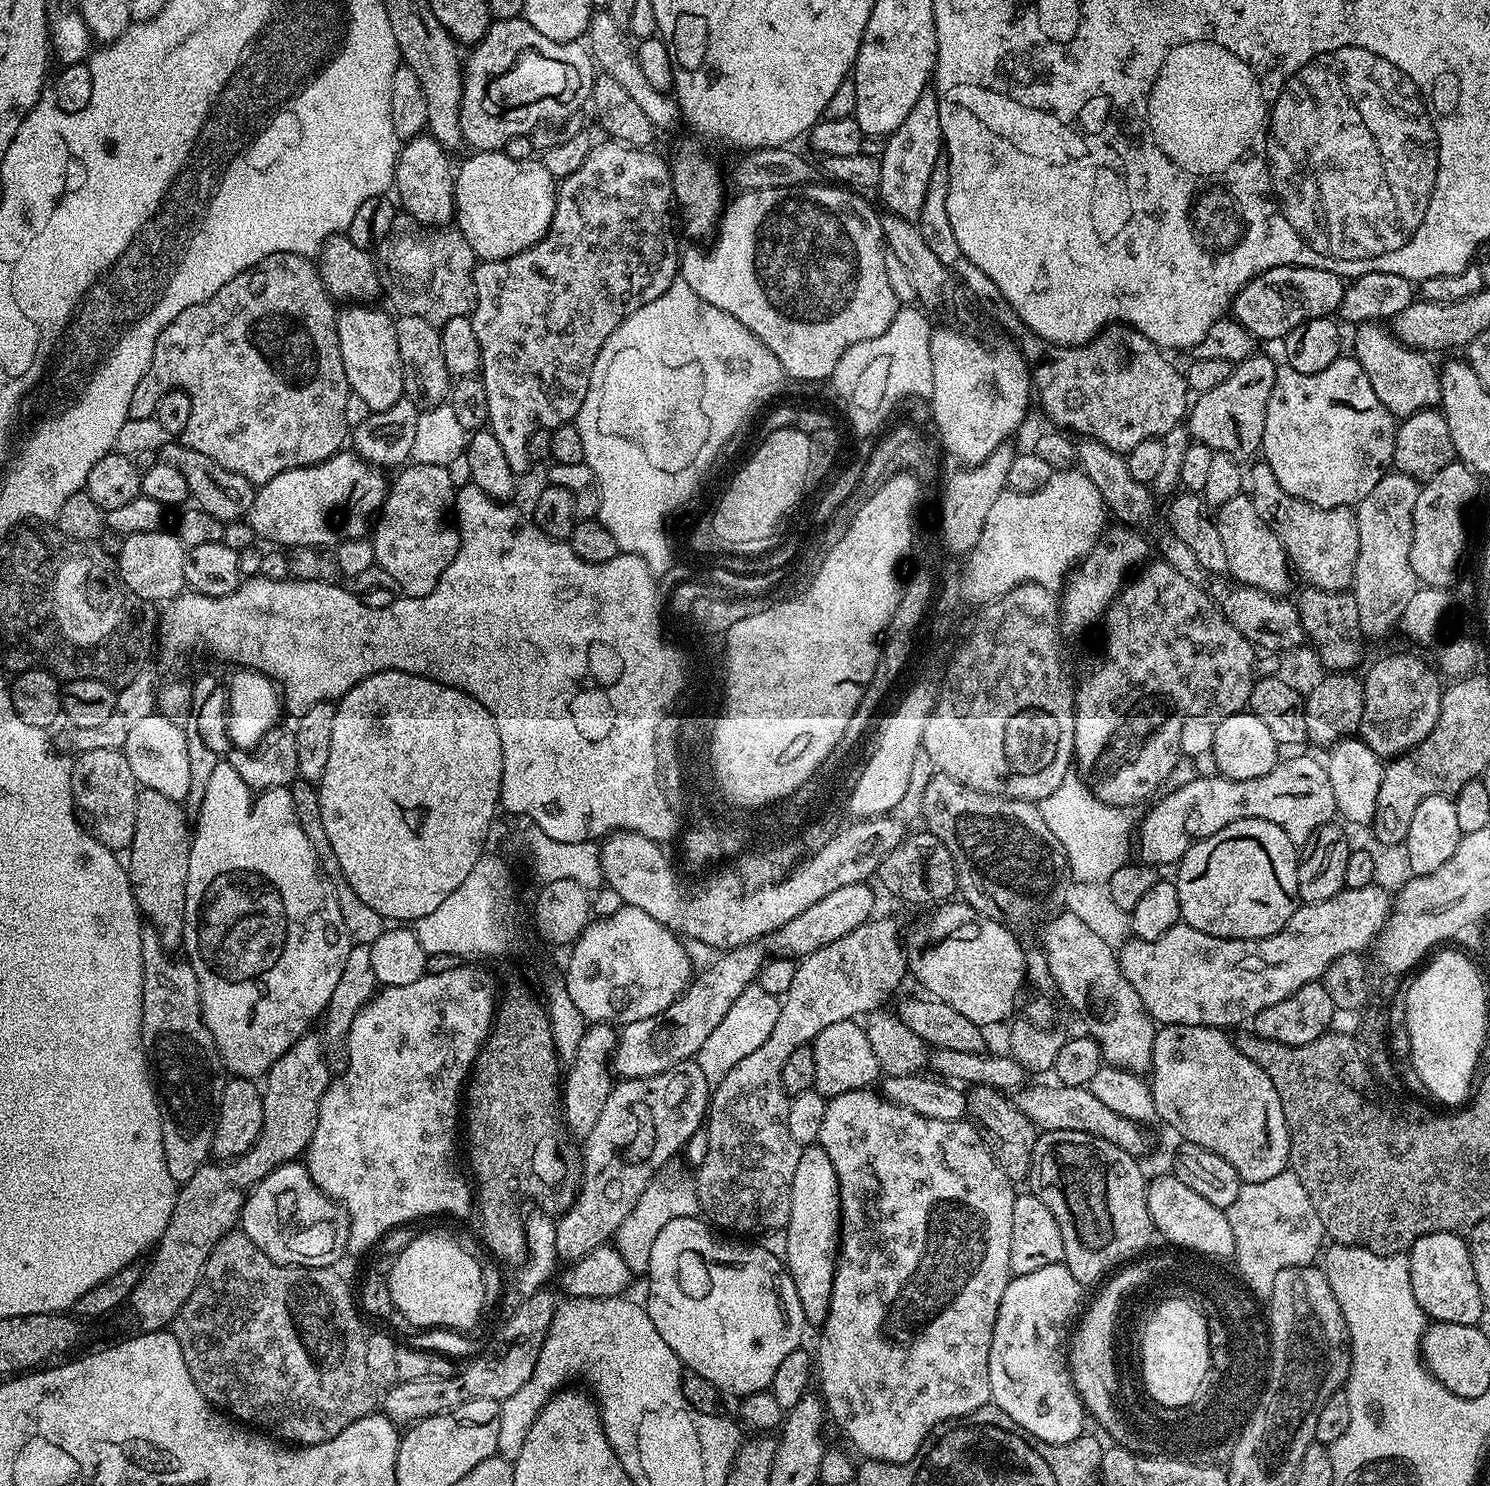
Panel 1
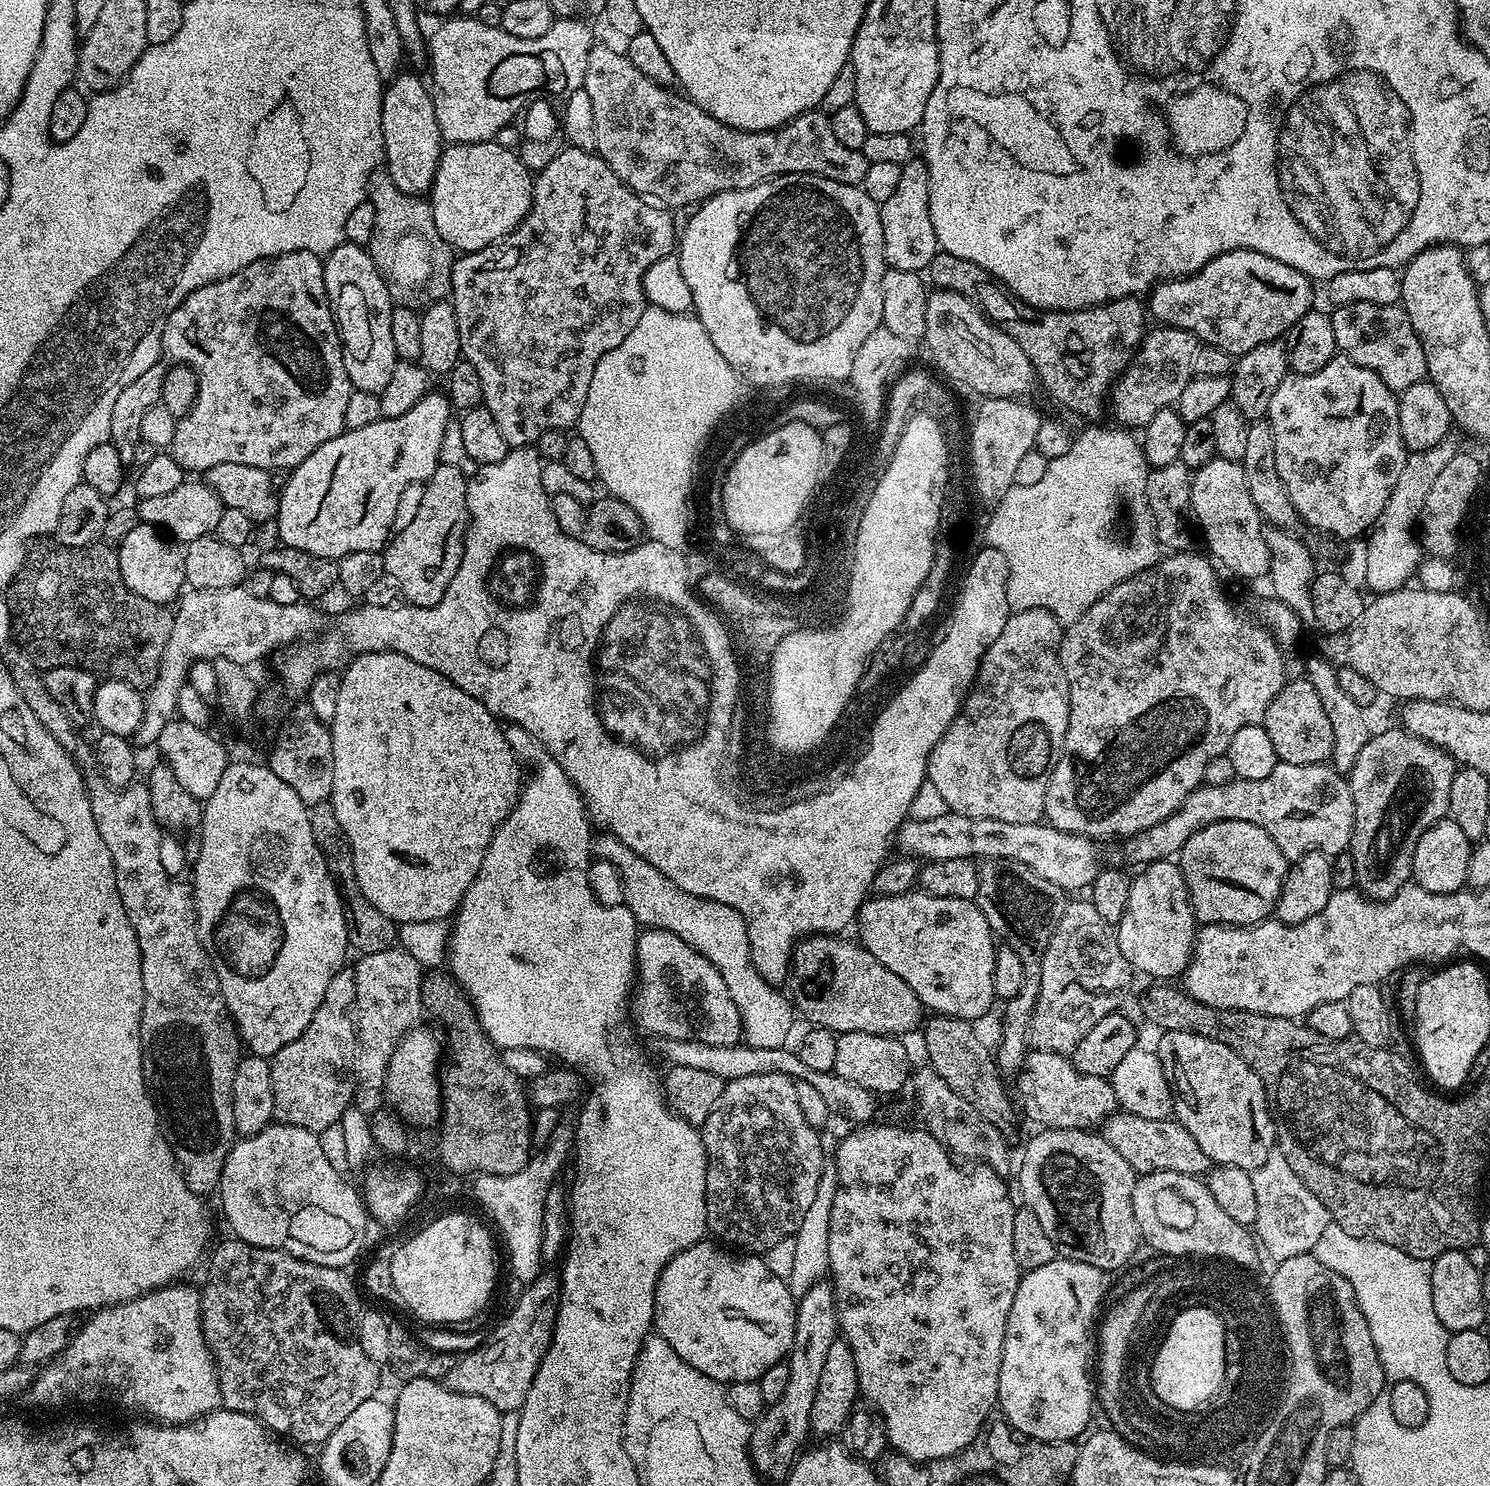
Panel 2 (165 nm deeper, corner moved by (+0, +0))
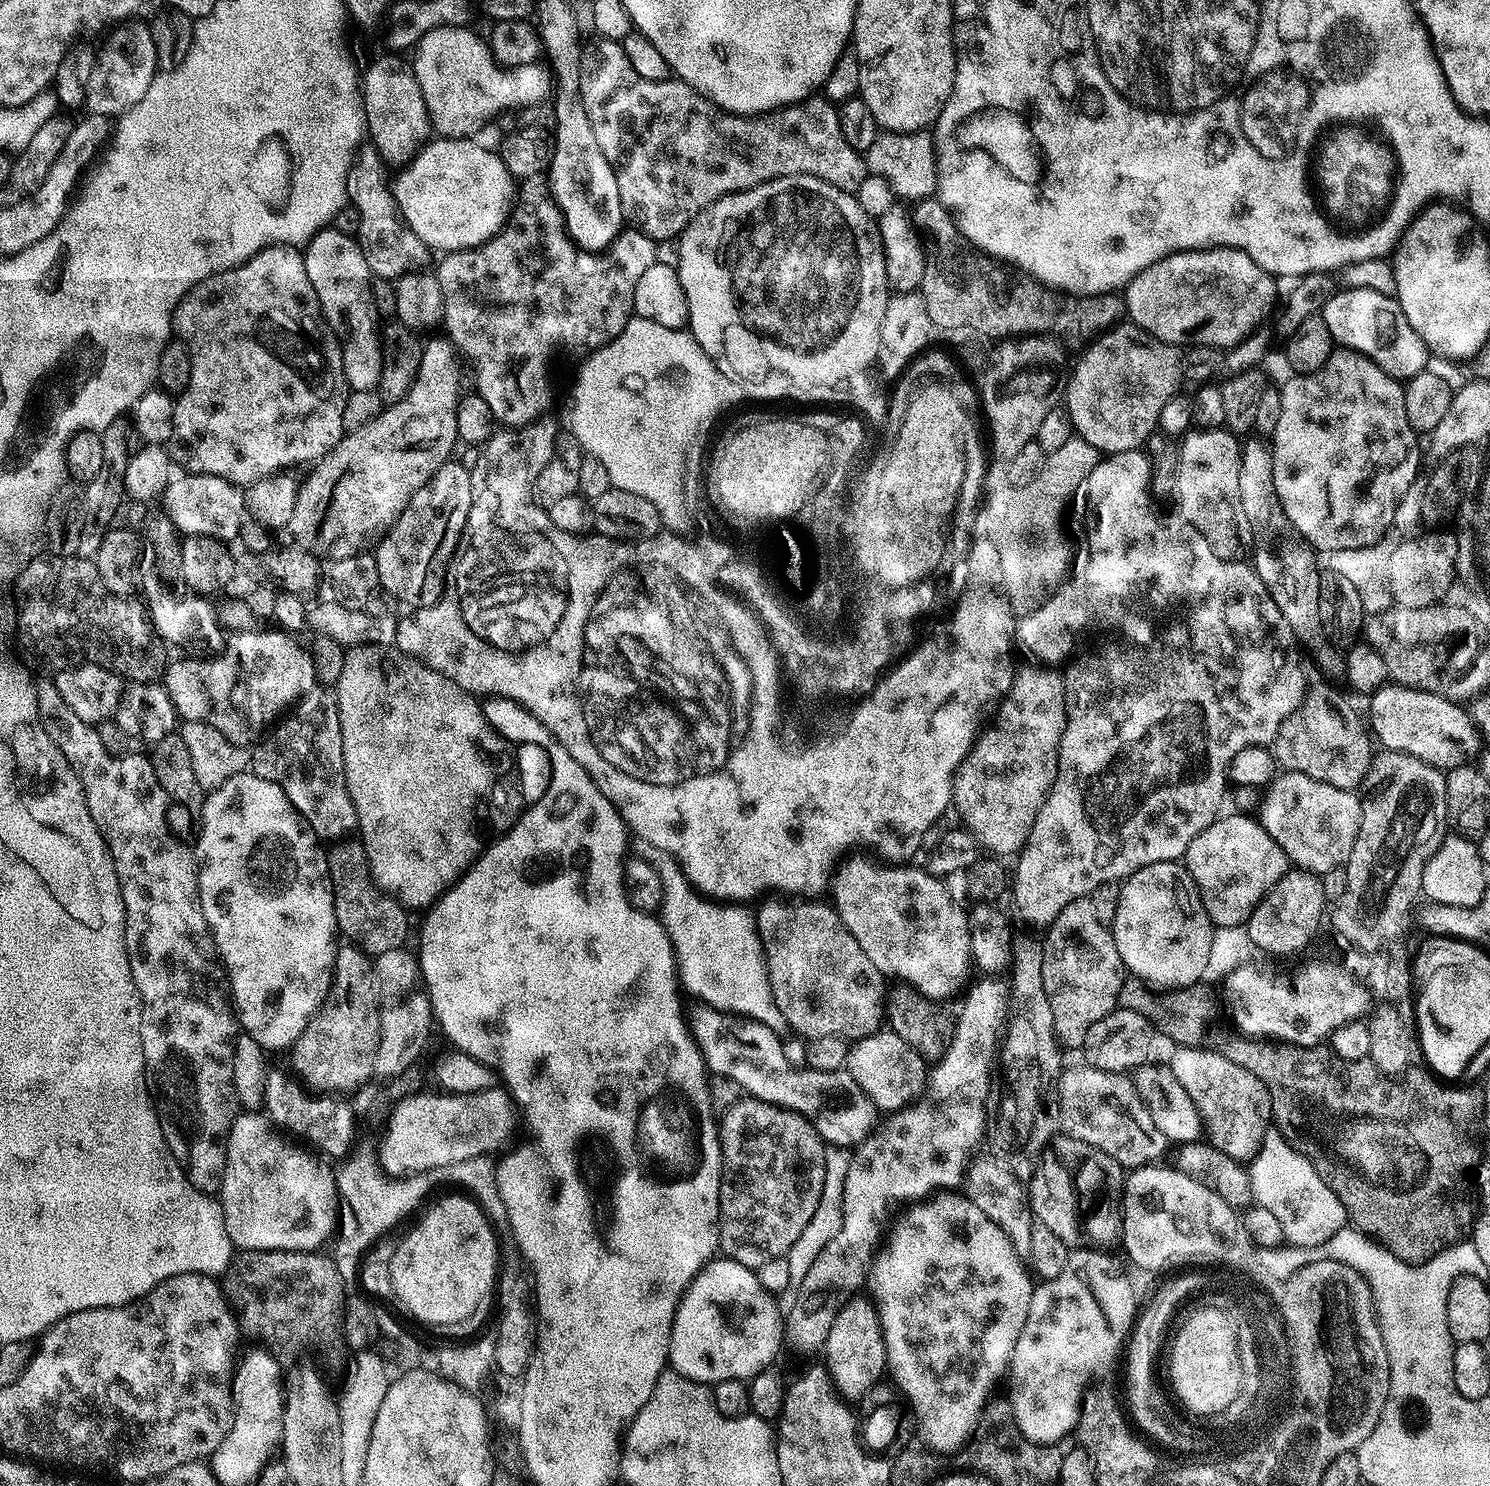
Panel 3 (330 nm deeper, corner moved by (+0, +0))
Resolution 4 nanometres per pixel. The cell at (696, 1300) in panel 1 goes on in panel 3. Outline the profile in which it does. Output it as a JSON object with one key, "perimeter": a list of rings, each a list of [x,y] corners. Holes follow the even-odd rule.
{"perimeter":[[[727,1258],[709,1260],[680,1299],[670,1338],[668,1364],[671,1371],[711,1386],[727,1380],[747,1382],[762,1370],[773,1367],[777,1363],[780,1343],[783,1345],[786,1340],[786,1324],[772,1300],[775,1300],[773,1293],[762,1287],[753,1269]]]}

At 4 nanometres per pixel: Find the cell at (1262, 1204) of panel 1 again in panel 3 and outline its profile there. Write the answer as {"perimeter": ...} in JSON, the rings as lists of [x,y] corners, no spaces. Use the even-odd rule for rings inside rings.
{"perimeter":[[[1269,1130],[1260,1143],[1260,1149],[1250,1161],[1252,1196],[1261,1208],[1270,1210],[1278,1222],[1282,1222],[1284,1239],[1297,1248],[1309,1248],[1325,1244],[1334,1234],[1338,1234],[1349,1223],[1348,1211],[1342,1202],[1322,1182],[1318,1170],[1281,1132]]]}

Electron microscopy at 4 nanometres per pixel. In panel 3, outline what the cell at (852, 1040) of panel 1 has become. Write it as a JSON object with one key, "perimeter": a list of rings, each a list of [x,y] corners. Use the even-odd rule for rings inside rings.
{"perimeter":[[[878,1030],[873,1036],[855,1041],[848,1050],[846,1070],[854,1078],[854,1082],[862,1086],[874,1106],[884,1114],[899,1112],[909,1107],[917,1098],[923,1097],[930,1073],[924,1057],[919,1056],[891,1030]]]}

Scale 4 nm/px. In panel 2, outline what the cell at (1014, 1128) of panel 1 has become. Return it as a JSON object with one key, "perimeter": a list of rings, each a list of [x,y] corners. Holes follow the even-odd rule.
{"perimeter":[[[939,1014],[931,1018],[933,1020],[929,1019],[922,1028],[924,1048],[928,1051],[927,1063],[942,1078],[946,1078],[946,1086],[950,1086],[954,1094],[966,1098],[966,1102],[970,1102],[970,1106],[974,1106],[974,1110],[986,1118],[986,1122],[998,1126],[1002,1133],[1011,1133],[1016,1112],[1012,1109],[1011,1098],[1004,1093],[1006,1080],[997,1068],[990,1048],[988,1052],[987,1046],[980,1041],[979,1034],[972,1029],[975,1027],[969,1021]]]}

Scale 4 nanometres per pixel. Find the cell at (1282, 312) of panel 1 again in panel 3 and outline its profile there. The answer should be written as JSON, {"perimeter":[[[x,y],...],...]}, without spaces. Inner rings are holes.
{"perimeter":[[[1195,248],[1189,252],[1175,252],[1154,262],[1154,266],[1146,266],[1146,270],[1123,289],[1122,295],[1127,319],[1154,338],[1177,346],[1205,344],[1227,350],[1265,323],[1264,318],[1276,300],[1276,284],[1274,277],[1242,250]]]}

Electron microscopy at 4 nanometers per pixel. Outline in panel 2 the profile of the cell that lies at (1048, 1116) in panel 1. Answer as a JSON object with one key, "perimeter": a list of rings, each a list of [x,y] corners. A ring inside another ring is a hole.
{"perimeter":[[[1117,1110],[1104,1121],[1102,1135],[1137,1174],[1150,1172],[1173,1172],[1186,1174],[1197,1178],[1203,1177],[1209,1171],[1210,1162],[1206,1154],[1202,1154],[1202,1146],[1194,1142],[1190,1130],[1182,1126],[1175,1118],[1159,1120],[1158,1118],[1138,1118],[1134,1114]]]}

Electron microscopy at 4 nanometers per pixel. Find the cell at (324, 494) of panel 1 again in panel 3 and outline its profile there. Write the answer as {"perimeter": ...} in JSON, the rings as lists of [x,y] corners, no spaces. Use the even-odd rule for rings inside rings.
{"perimeter":[[[447,335],[425,339],[423,346],[422,363],[418,365],[416,381],[414,386],[410,386],[406,398],[387,405],[380,411],[378,418],[362,426],[362,430],[345,434],[331,452],[311,469],[313,472],[309,474],[308,480],[306,476],[303,481],[298,506],[294,510],[294,518],[290,518],[287,531],[292,533],[293,541],[307,552],[325,561],[335,562],[365,551],[391,528],[402,510],[406,510],[410,498],[414,498],[414,494],[426,486],[428,479],[449,463],[452,447],[457,442],[456,407],[462,395],[462,364],[456,361],[458,349]]]}

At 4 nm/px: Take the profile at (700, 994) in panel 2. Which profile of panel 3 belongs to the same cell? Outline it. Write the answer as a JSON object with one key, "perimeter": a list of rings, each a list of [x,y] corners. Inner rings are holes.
{"perimeter":[[[707,1006],[697,1009],[693,1016],[691,1013],[690,1027],[712,1076],[734,1078],[740,1084],[741,1093],[751,1099],[770,1102],[804,1116],[816,1127],[825,1145],[836,1147],[833,1149],[855,1149],[873,1135],[878,1109],[847,1070],[823,1072],[807,1066],[795,1068],[783,1054],[784,1040],[774,1030],[761,1024],[732,1028],[733,1021],[715,1009]]]}

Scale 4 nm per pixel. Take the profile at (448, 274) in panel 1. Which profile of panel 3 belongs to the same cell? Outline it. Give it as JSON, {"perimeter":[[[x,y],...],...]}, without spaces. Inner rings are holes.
{"perimeter":[[[364,142],[355,150],[354,159],[348,167],[348,177],[346,178],[346,190],[348,191],[348,204],[358,210],[358,234],[356,239],[359,243],[362,254],[368,263],[368,269],[373,276],[381,276],[383,280],[395,281],[397,278],[404,276],[405,273],[420,270],[425,267],[424,264],[430,255],[428,245],[410,230],[410,226],[404,223],[404,217],[400,215],[396,199],[392,196],[392,190],[388,178],[384,178],[386,165],[381,160],[378,150],[371,142]]]}

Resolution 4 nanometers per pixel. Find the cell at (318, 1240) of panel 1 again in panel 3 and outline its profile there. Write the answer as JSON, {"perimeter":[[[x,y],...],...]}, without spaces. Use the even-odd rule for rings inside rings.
{"perimeter":[[[256,1110],[241,1111],[228,1132],[226,1170],[218,1199],[226,1218],[226,1234],[230,1234],[237,1249],[246,1252],[311,1252],[319,1249],[319,1244],[336,1228],[337,1173],[328,1169],[319,1155],[303,1147],[295,1148],[291,1139],[283,1138],[288,1139],[277,1131],[267,1115]]]}

